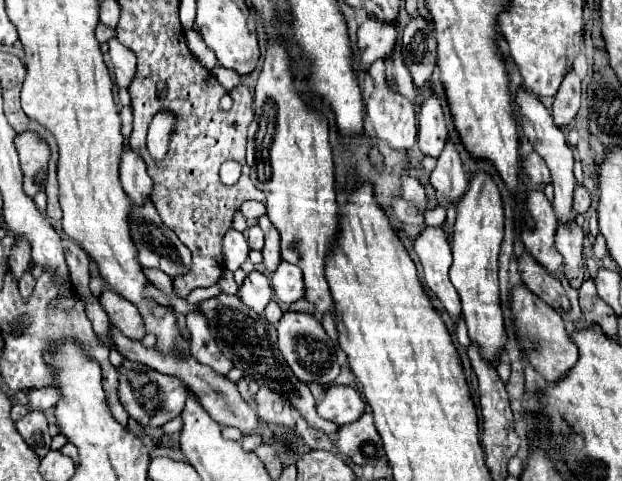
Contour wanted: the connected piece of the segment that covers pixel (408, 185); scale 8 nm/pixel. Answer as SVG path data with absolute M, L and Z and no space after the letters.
M408 170L404 174L404 178L402 178L402 196L406 200L416 200L422 208L426 204L426 192L424 192L422 184L414 176L408 176Z

